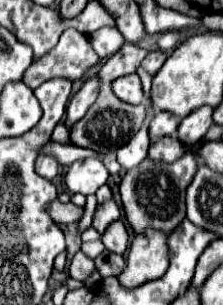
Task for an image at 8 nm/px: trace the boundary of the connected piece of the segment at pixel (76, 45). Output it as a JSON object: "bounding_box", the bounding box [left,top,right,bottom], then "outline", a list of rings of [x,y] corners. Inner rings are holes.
{"bounding_box":[23,29,100,90],"outline":[[[66,29],[60,35],[58,45],[26,69],[23,82],[35,90],[44,81],[54,77],[66,77],[70,81],[76,81],[98,61],[100,57],[92,49],[90,39],[76,29]]]}

